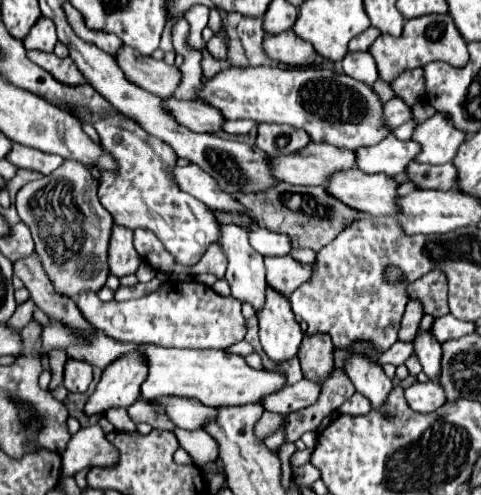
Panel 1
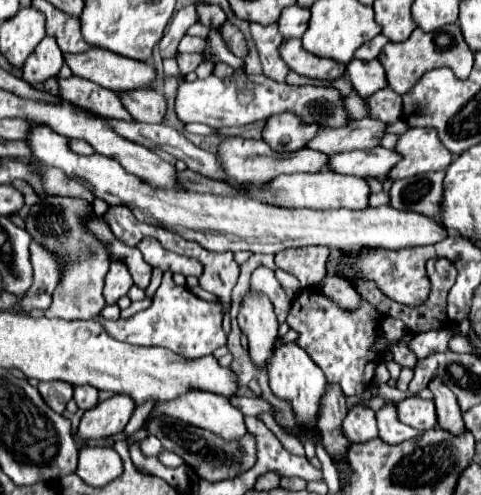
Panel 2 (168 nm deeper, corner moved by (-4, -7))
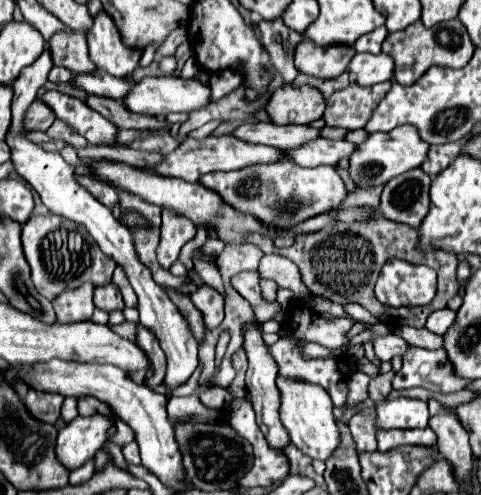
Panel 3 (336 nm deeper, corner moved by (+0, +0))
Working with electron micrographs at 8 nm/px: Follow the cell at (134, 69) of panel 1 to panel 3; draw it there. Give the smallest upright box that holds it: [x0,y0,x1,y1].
[49,32,93,74]

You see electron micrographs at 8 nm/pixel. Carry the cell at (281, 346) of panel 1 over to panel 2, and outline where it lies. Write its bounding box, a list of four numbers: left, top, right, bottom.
[267,337,327,425]

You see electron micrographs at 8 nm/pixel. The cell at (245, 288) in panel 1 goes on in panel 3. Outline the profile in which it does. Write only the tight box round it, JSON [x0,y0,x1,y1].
[245,326,289,452]

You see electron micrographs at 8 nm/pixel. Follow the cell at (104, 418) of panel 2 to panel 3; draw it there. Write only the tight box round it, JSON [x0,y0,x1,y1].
[55,416,111,470]

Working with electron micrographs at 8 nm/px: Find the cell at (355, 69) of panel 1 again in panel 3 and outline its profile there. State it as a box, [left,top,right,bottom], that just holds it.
[349,54,393,86]

